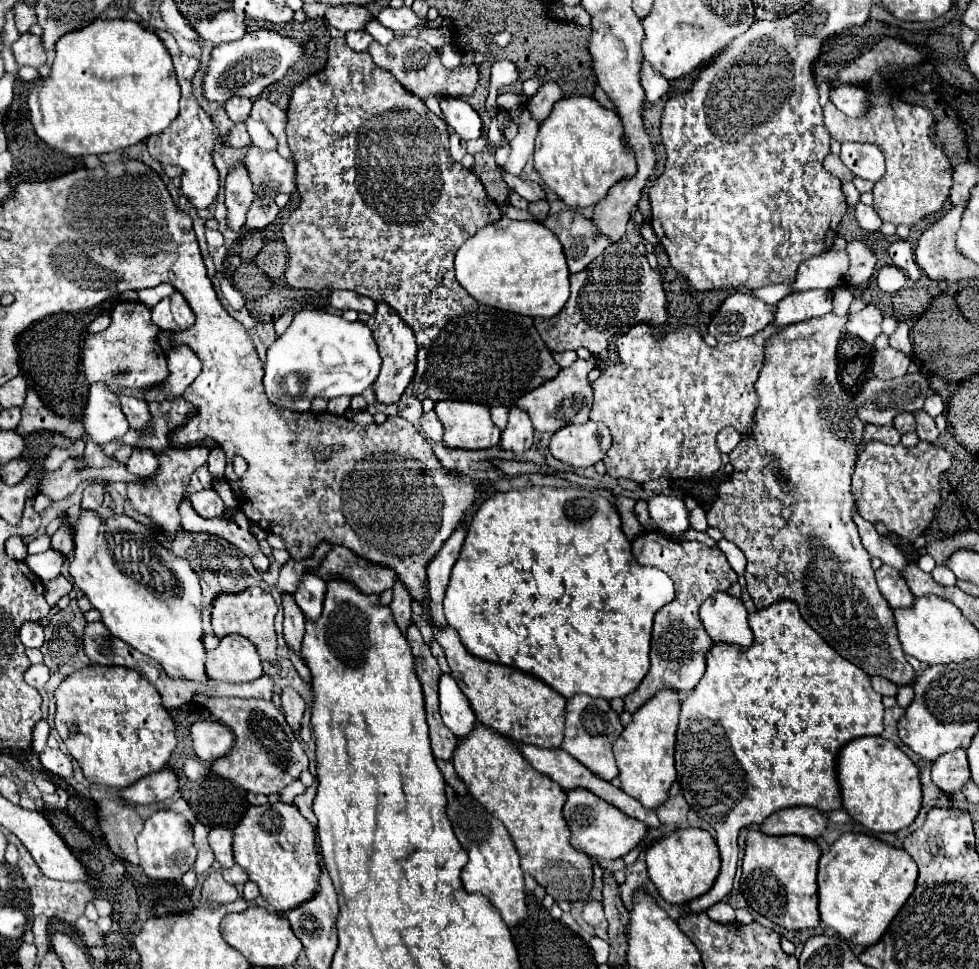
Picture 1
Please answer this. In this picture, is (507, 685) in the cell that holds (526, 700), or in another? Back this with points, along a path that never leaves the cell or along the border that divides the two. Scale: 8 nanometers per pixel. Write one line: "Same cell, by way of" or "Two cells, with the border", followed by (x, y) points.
Same cell, by way of (516, 695)

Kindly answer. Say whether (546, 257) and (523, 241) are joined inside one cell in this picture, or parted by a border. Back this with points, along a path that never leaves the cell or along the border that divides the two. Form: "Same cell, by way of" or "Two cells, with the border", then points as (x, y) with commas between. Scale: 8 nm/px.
Same cell, by way of (534, 249)

